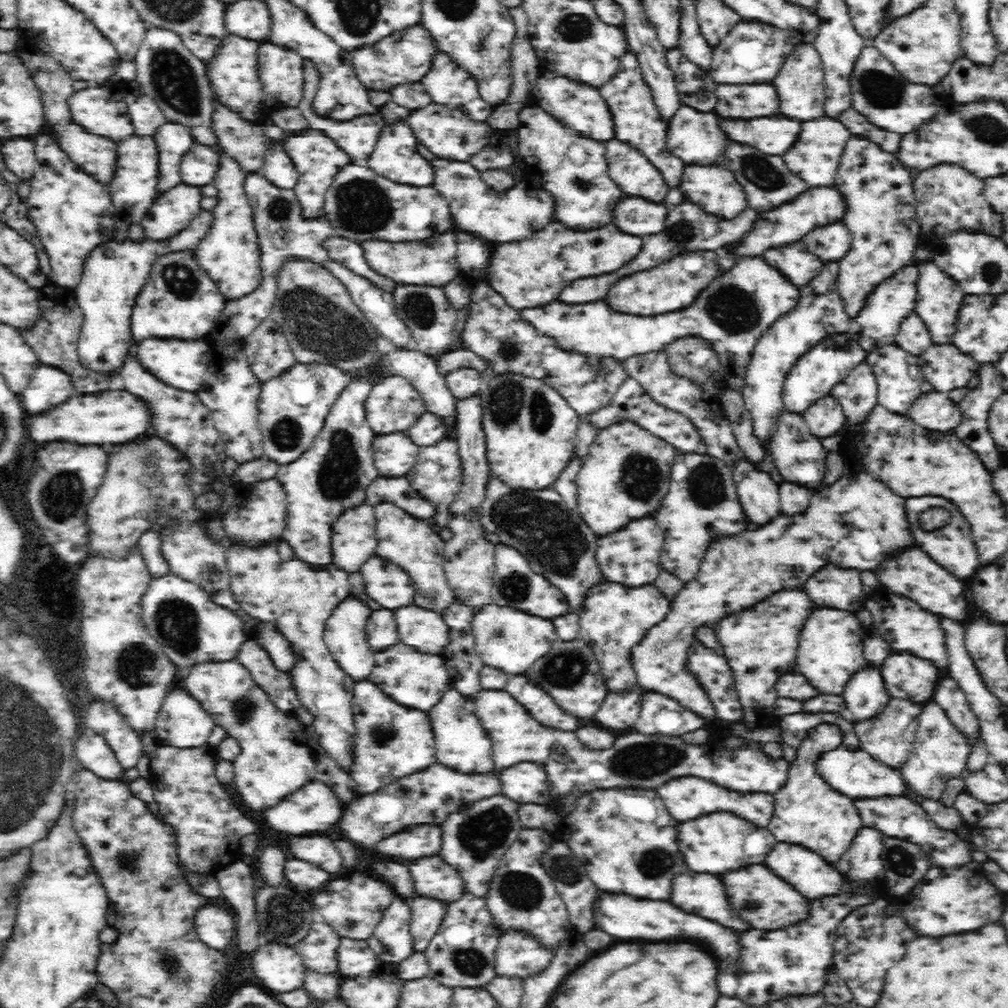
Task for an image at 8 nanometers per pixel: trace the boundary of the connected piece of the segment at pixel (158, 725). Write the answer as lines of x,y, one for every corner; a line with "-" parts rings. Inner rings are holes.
179,684
166,696
153,728
158,731
161,743
179,749
193,749
208,742
215,726
214,720
202,709
201,704

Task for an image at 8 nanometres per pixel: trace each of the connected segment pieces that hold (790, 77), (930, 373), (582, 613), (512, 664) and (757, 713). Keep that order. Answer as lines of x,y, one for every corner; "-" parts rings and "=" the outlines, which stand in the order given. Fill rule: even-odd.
799,43
798,48
788,56
784,62
778,78
774,80
774,86
778,86
778,96
782,102
782,112
788,118
798,120
812,120
825,116
824,100
824,69
820,53
810,44
=
956,345
930,346
920,356
924,378
938,392
948,393
954,388
964,388
978,370
974,357
962,352
=
604,580
586,589
582,607
575,611
579,616
581,638
591,643
610,692
629,689
629,686
637,682
632,665
632,648
641,642
650,628
666,618
671,601
654,584
628,588
617,582
=
493,602
477,608
471,629
475,638
475,651
480,654
484,664
508,675
524,675
538,658
550,652
553,642
559,639
551,619
524,614
520,609
=
801,588
794,590
782,590
762,602
752,606
746,614
740,612
740,616
732,614
712,626
718,641
720,641
720,654
728,659
728,664
733,670
739,704
742,705
742,720
737,726
745,730
761,729
768,724
772,712
774,712
774,700
776,680
794,666
797,661
800,634
806,624
806,620
812,616
817,608
810,595

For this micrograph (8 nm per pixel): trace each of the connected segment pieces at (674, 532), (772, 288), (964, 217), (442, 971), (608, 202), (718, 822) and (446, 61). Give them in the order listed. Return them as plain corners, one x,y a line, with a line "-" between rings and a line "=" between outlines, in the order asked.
678,452
671,464
672,476
668,494
662,500
662,510
652,516
660,526
665,541
660,554
661,568
687,583
694,580
700,570
703,554
712,539
724,535
737,535
750,528
740,507
732,467
719,458
705,453
=
748,256
740,260
736,270
721,274
708,287
694,305
676,314
634,316
614,312
604,302
570,306
556,300
548,306
520,309
519,315
541,335
556,339
562,349
599,357
614,357
622,362
634,355
662,350
672,341
685,336
702,337
718,352
725,371
726,385
740,389
743,385
742,376
746,373
746,366
758,339
774,322
796,308
800,302
800,290
776,268
766,264
762,256
=
939,162
918,171
913,180
916,196
916,220
921,224
921,231
936,232
938,236
951,234
952,230
972,230
987,232
1001,237
1002,215
996,214
986,200
984,179
978,178
960,163
=
464,892
459,899
449,903
442,924
424,950
428,959
428,976
454,989
484,988
497,975
495,950
500,933
500,925
494,921
486,899
=
531,104
520,112
518,152
527,169
540,173
544,180
543,188
550,191
556,199
556,220
565,226
582,226
574,230
594,230
612,222
616,204
624,198
618,184
608,176
606,162
606,144
594,142
590,138
580,138
574,130
544,112
542,108
=
714,812
690,822
682,822
682,826
678,828
678,838
682,838
682,852
686,854
688,868
708,874
724,874
750,864
762,864
778,844
770,830
758,828
752,822
730,812
=
436,50
432,55
432,68
422,78
422,84
430,92
429,95
434,100
434,103
444,104
444,106
461,110
471,120
486,123
492,114
492,110
494,110
494,107
486,104
479,97
478,89
475,88
477,84
475,84
474,77
470,73
467,73
458,63
453,61
448,53

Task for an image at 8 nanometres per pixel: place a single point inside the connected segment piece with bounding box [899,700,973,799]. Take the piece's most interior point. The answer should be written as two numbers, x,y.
941,751

